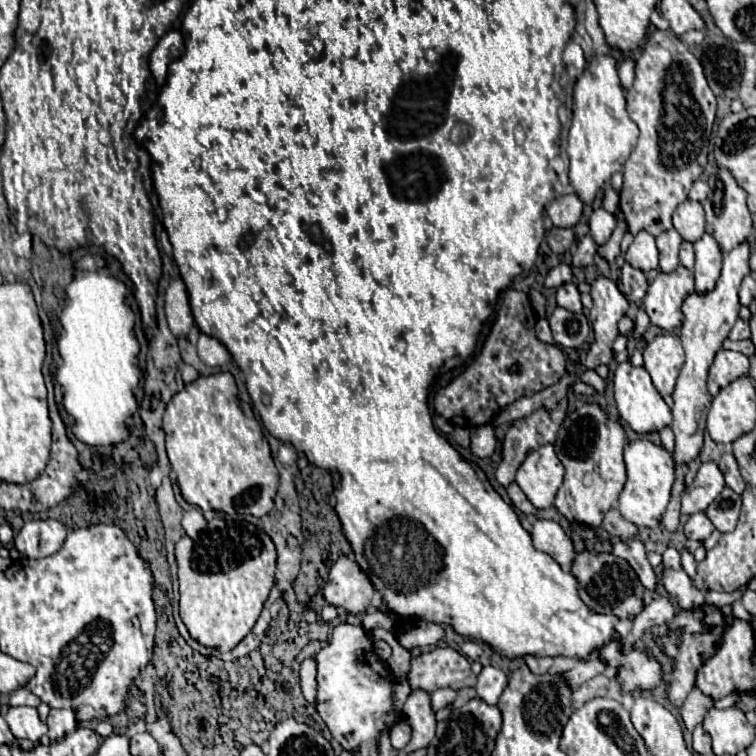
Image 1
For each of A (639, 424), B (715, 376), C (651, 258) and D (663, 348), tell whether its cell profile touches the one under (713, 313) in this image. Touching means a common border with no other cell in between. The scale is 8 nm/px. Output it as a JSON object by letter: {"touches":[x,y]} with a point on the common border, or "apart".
{"A":{"touches":[672,417]},"B":{"touches":[708,372]},"C":"apart","D":{"touches":[682,364]}}

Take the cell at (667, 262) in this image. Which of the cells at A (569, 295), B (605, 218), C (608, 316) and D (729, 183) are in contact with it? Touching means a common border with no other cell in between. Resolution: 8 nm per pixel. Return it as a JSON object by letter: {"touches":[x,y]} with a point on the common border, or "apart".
{"A":"apart","B":"apart","C":"apart","D":"apart"}

